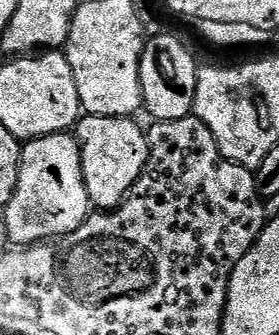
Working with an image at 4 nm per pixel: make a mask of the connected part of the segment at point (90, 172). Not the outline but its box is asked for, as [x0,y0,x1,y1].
[77,114,151,212]

